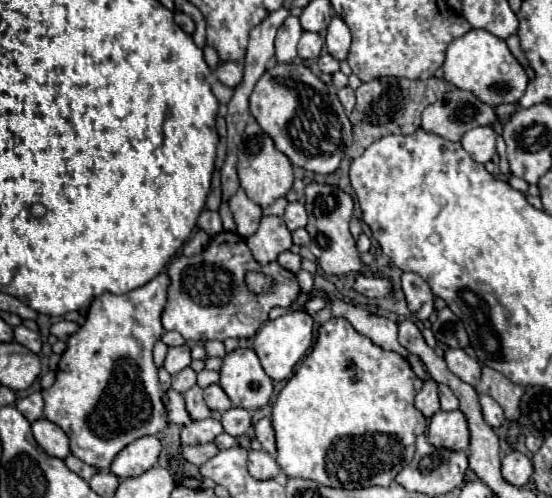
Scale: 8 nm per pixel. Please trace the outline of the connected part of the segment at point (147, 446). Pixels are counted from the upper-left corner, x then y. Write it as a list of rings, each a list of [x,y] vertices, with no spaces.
[[[141,437],[133,443],[129,443],[111,463],[111,473],[119,479],[125,477],[137,477],[145,471],[149,471],[153,465],[157,465],[157,459],[161,455],[163,447],[157,437]]]

